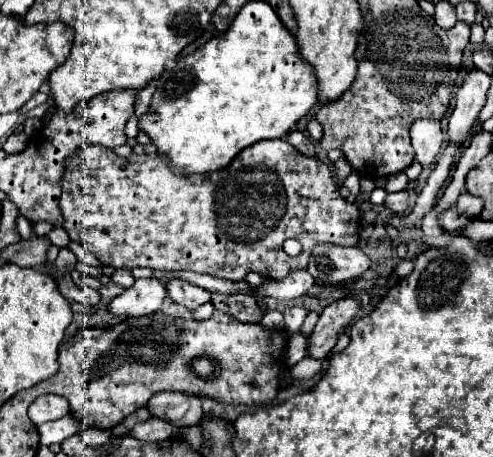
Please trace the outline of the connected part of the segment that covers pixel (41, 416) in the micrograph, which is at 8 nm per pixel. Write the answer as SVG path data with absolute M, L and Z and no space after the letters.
M39 396L31 406L29 406L29 420L39 426L49 420L59 420L65 414L69 414L69 402L63 396Z

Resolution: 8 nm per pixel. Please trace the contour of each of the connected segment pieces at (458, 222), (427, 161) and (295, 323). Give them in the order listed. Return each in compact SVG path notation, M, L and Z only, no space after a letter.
M447 208L447 210L443 210L443 212L437 216L437 222L439 222L439 226L441 226L441 230L443 230L443 232L451 232L451 230L461 228L467 220L465 220L465 218L461 218L461 216L457 214L457 210Z
M421 120L411 128L411 144L415 148L415 160L427 168L435 162L443 146L443 132L437 120Z
M289 306L285 312L283 312L283 316L285 316L285 322L287 322L287 332L289 334L295 334L297 330L299 330L299 322L303 322L305 320L305 314L307 314L307 308L301 308L301 306Z

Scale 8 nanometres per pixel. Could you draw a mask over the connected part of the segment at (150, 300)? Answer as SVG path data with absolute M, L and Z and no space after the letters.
M139 278L131 288L125 288L123 294L113 298L107 310L113 316L145 316L161 308L167 296L165 286L157 278Z

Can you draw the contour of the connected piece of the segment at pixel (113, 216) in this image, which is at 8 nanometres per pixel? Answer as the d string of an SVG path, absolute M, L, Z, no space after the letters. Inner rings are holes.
M263 140L257 142L249 148L245 148L241 154L237 154L237 158L223 170L217 170L213 174L175 174L169 166L169 158L165 158L165 154L129 154L129 156L117 156L111 148L107 146L85 146L77 156L71 156L65 164L65 172L63 172L63 180L61 180L61 212L65 216L63 228L69 232L71 240L85 244L85 248L89 252L93 252L101 264L105 266L113 266L113 268L155 268L155 270L193 270L193 272L201 272L201 274L209 274L215 278L225 278L225 280L243 280L247 272L257 272L261 276L267 276L271 280L283 280L291 270L305 270L307 268L307 260L309 254L313 250L313 246L317 242L333 242L339 246L357 246L359 242L359 208L355 204L349 204L341 194L339 194L339 186L329 170L327 164L323 164L319 158L315 156L305 156L299 150L295 150L287 140ZM287 238L295 238L301 242L303 250L297 258L291 258L289 254L285 254L283 250L283 242Z

